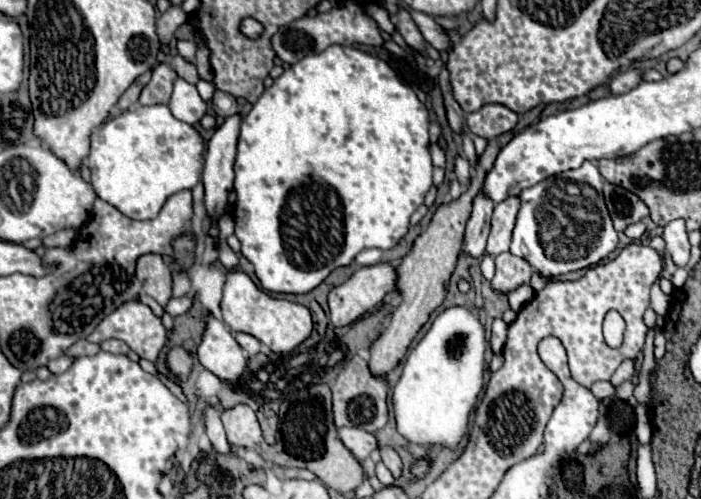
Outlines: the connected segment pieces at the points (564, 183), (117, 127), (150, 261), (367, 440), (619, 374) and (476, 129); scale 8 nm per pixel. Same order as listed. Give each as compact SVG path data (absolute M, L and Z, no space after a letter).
M589 161L579 169L553 175L519 193L519 213L511 237L511 253L529 261L543 279L557 279L565 273L599 265L619 245L617 231L605 207L603 179Z
M135 105L105 121L91 133L91 151L85 165L91 171L91 185L95 187L99 199L107 201L129 219L155 219L169 195L183 189L193 189L197 185L203 149L205 147L199 133L189 123L175 119L167 105Z
M143 255L137 261L137 279L143 283L143 291L151 295L161 307L171 299L171 269L165 265L161 255Z
M343 427L339 429L339 439L343 441L343 445L359 459L359 461L365 461L377 447L377 437L367 433L367 431L361 431L357 427Z
M623 361L619 367L617 367L617 371L613 373L613 377L611 377L611 385L621 385L623 381L629 381L631 377L633 377L633 373L635 373L635 361Z
M485 105L479 111L473 111L465 117L465 123L473 135L483 139L493 139L505 131L511 131L517 125L517 113L505 105Z

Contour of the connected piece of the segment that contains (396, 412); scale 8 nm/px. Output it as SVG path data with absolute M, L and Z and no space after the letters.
M453 305L441 311L431 329L425 333L425 337L413 347L413 351L407 355L407 361L403 365L403 373L393 387L393 417L397 423L397 431L415 445L421 447L447 447L455 451L461 443L461 439L467 435L471 413L475 411L475 405L479 401L479 395L483 393L485 379L485 351L487 351L487 335L485 325L481 323L479 313L473 307L467 305Z

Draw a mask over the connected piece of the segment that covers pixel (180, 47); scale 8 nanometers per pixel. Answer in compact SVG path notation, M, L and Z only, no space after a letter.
M177 41L177 51L185 61L193 63L193 59L195 59L195 43L193 41Z

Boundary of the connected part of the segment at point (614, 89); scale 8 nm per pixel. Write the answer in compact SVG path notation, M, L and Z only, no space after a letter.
M629 69L629 71L623 71L619 75L615 75L611 81L609 81L609 91L611 95L621 95L625 91L631 91L633 87L639 85L641 79L641 73L635 71L635 69Z

